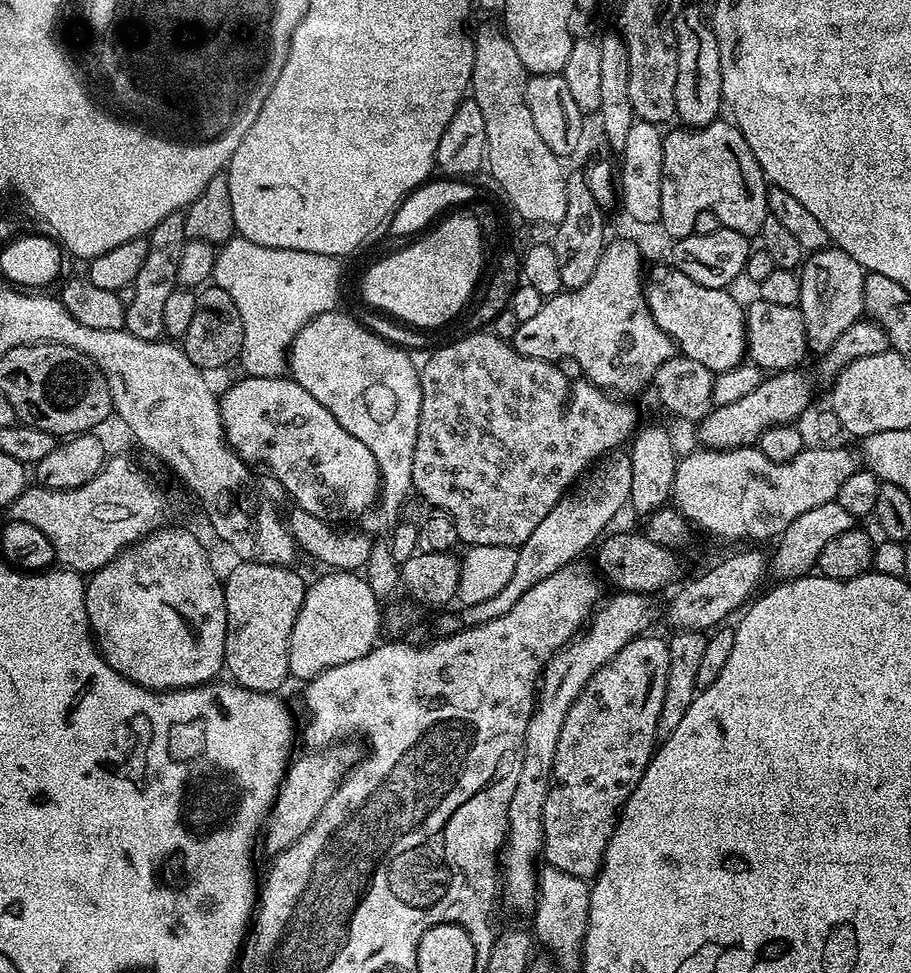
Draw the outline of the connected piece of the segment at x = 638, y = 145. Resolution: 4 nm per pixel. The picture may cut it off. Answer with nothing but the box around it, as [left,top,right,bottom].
[618,119,665,223]

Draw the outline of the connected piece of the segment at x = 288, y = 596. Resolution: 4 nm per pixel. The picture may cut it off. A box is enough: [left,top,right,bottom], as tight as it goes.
[223,558,306,694]

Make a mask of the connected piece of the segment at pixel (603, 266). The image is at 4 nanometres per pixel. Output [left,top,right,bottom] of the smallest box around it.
[510,238,678,398]

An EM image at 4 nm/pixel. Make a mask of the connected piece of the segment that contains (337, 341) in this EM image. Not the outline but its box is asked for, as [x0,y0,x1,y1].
[288,310,420,497]

